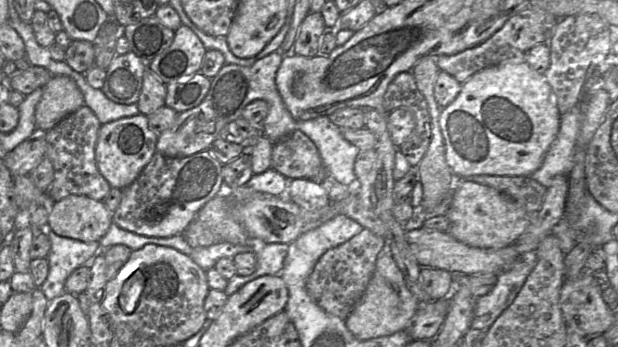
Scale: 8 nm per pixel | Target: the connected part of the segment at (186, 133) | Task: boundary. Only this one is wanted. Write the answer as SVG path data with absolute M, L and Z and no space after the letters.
M274 52L250 67L225 64L211 79L210 90L202 103L178 114L174 126L159 135L156 152L174 158L190 157L203 151L211 152L221 130L241 118L245 108L256 100L264 100L269 106L263 123L263 134L274 144L290 135L298 128L298 123L284 105L276 86L276 75L283 57L281 52Z

